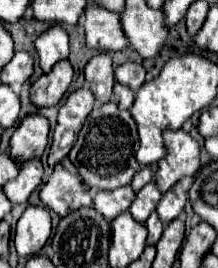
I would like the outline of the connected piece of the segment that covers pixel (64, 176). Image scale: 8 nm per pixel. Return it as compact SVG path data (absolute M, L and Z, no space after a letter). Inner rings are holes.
M64 158L54 166L48 182L40 190L40 200L46 208L54 210L60 216L66 216L80 206L92 206L88 190L90 188L80 180L74 164Z

